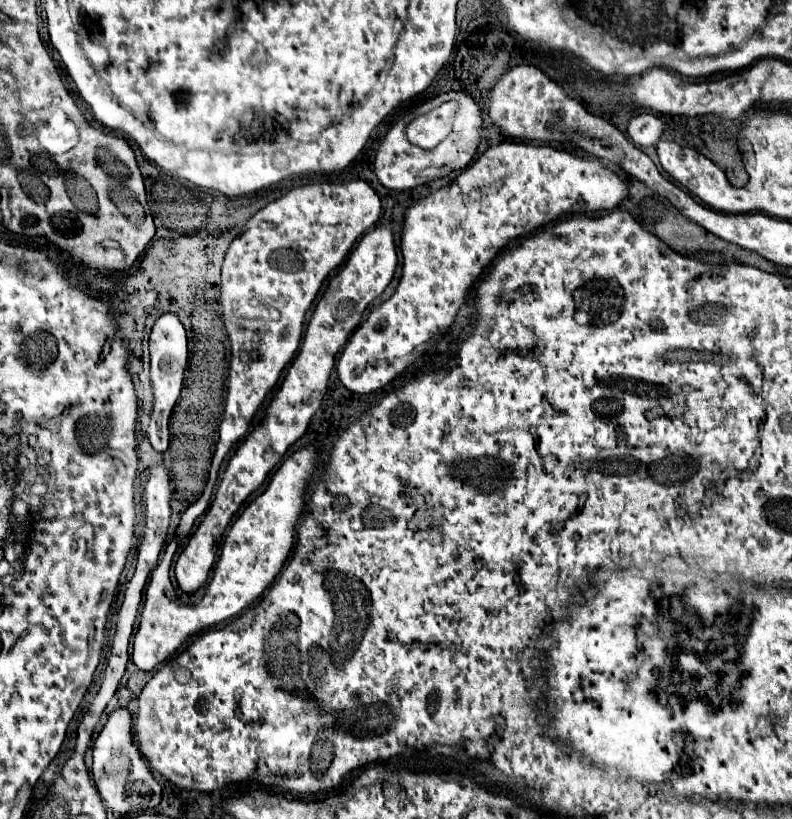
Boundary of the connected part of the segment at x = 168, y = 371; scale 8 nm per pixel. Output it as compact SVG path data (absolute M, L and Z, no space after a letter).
M162 314L156 320L150 334L150 360L152 360L150 380L152 380L152 390L154 390L154 412L150 416L150 424L146 432L148 432L148 440L152 448L162 454L168 450L168 444L170 444L168 424L170 424L172 410L180 398L184 372L188 366L188 336L182 322L174 314Z

